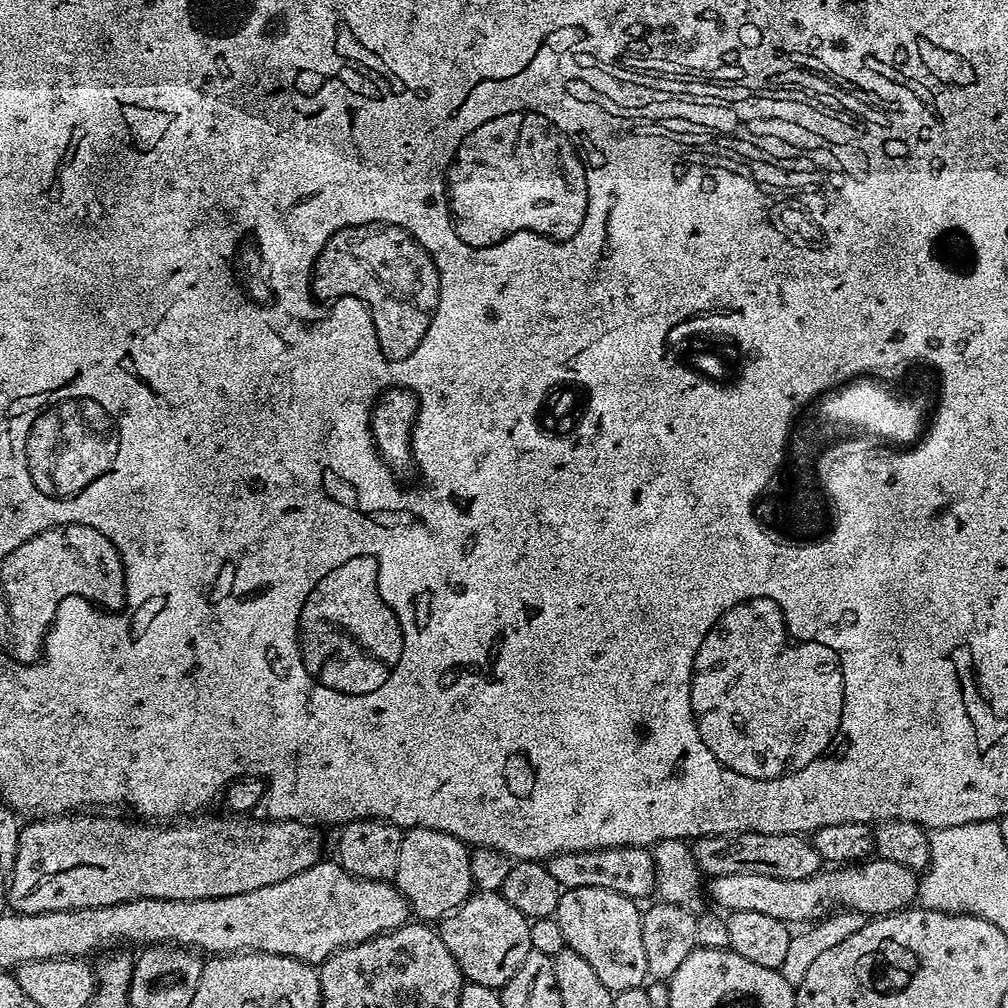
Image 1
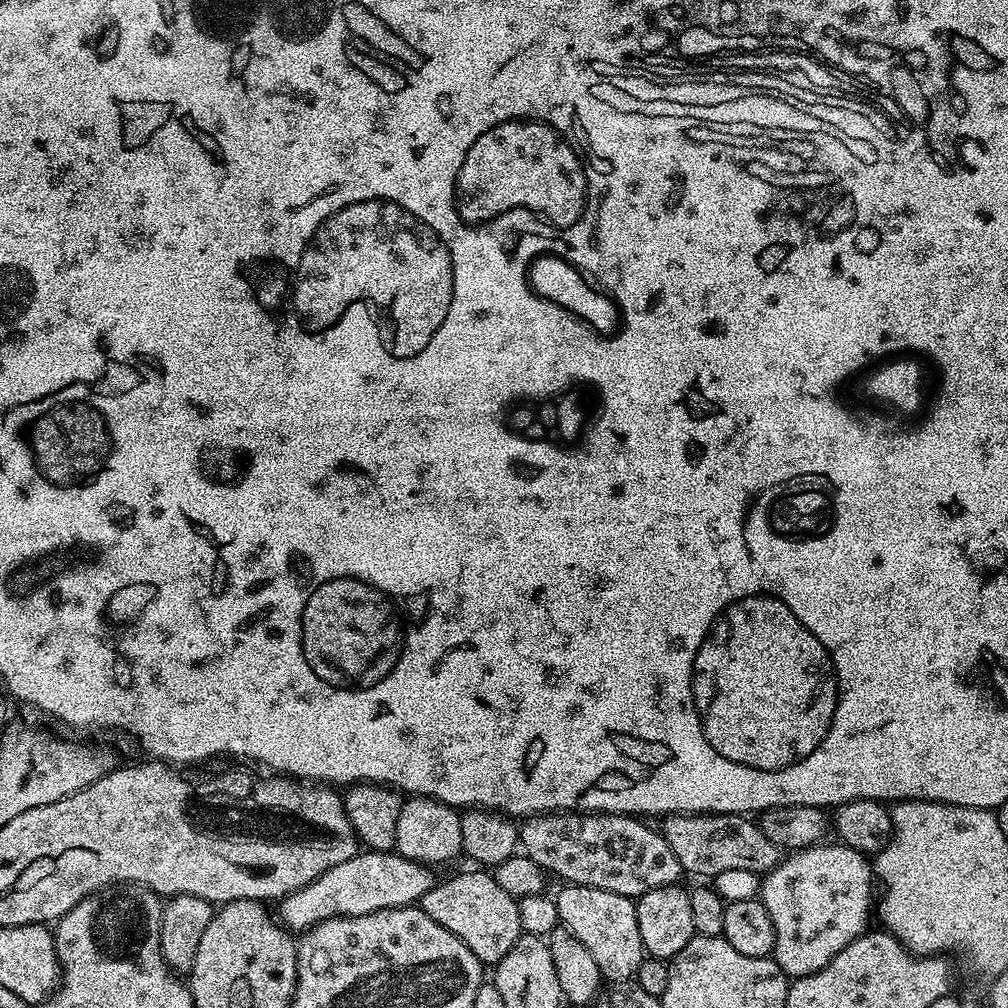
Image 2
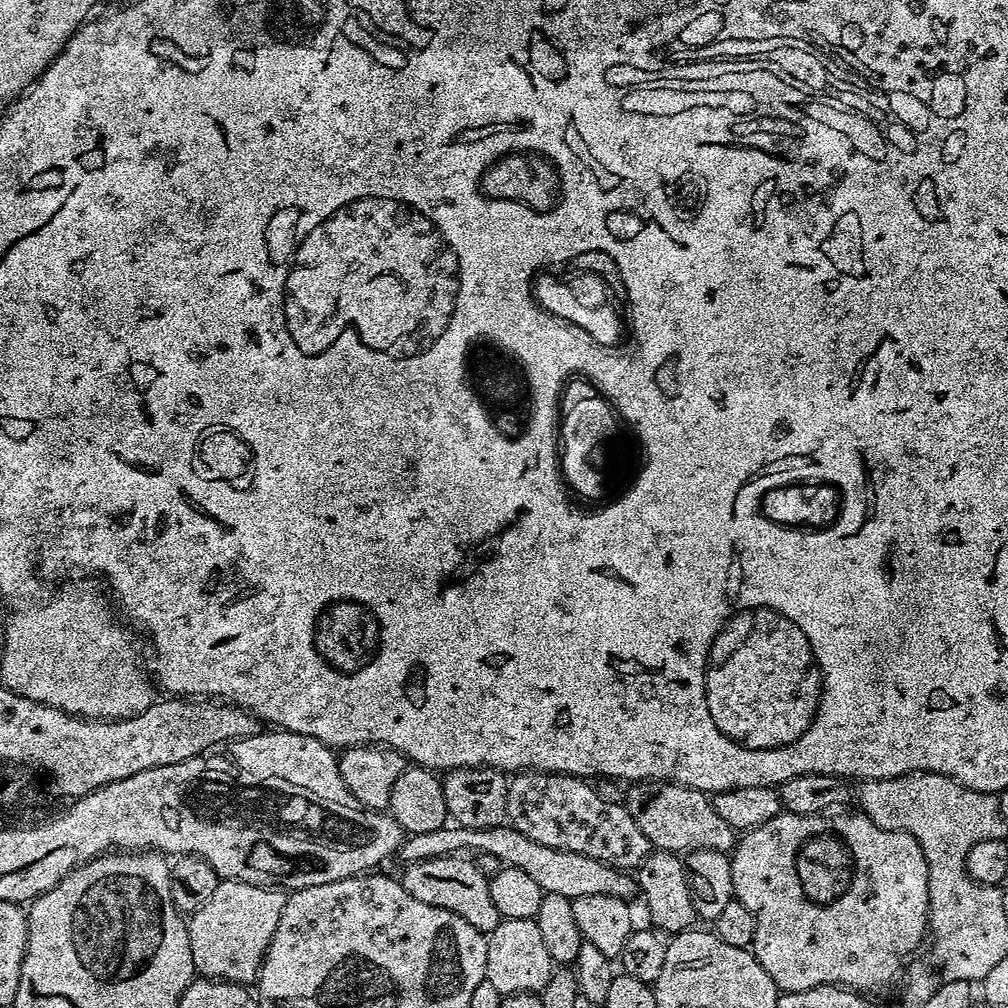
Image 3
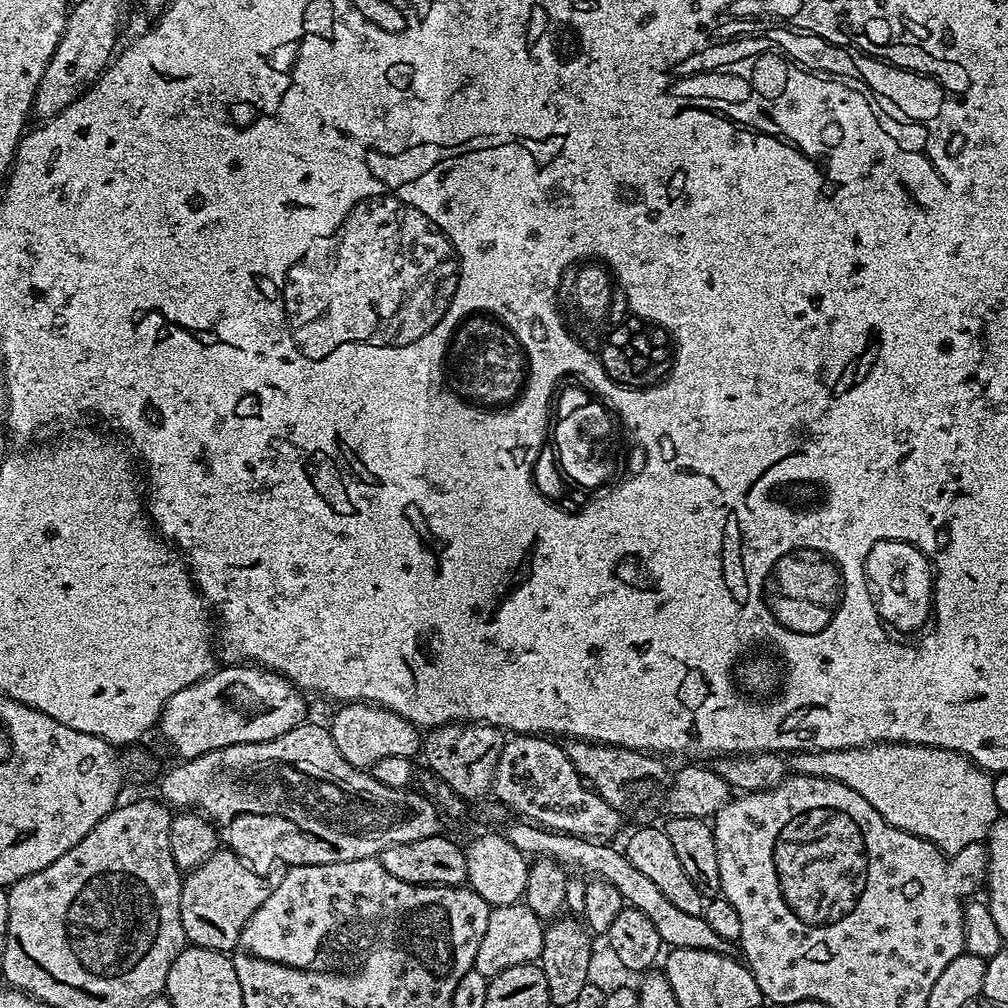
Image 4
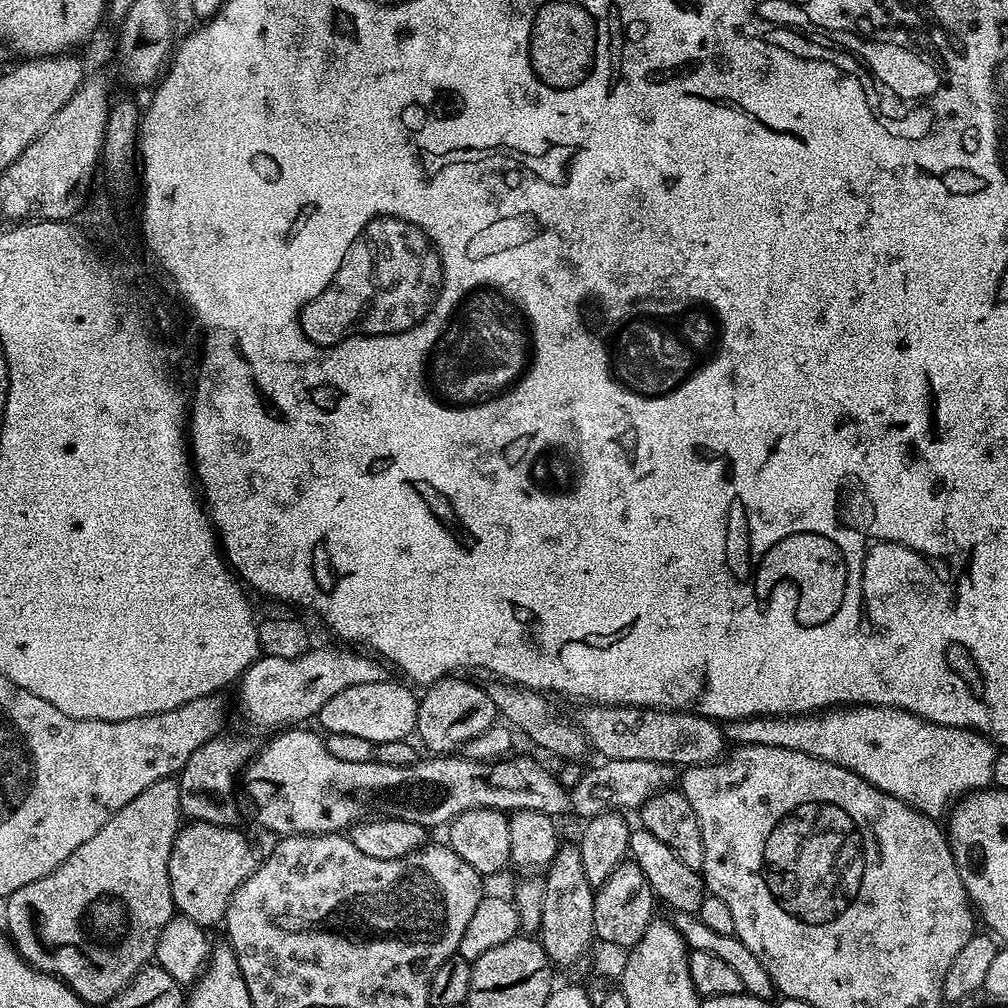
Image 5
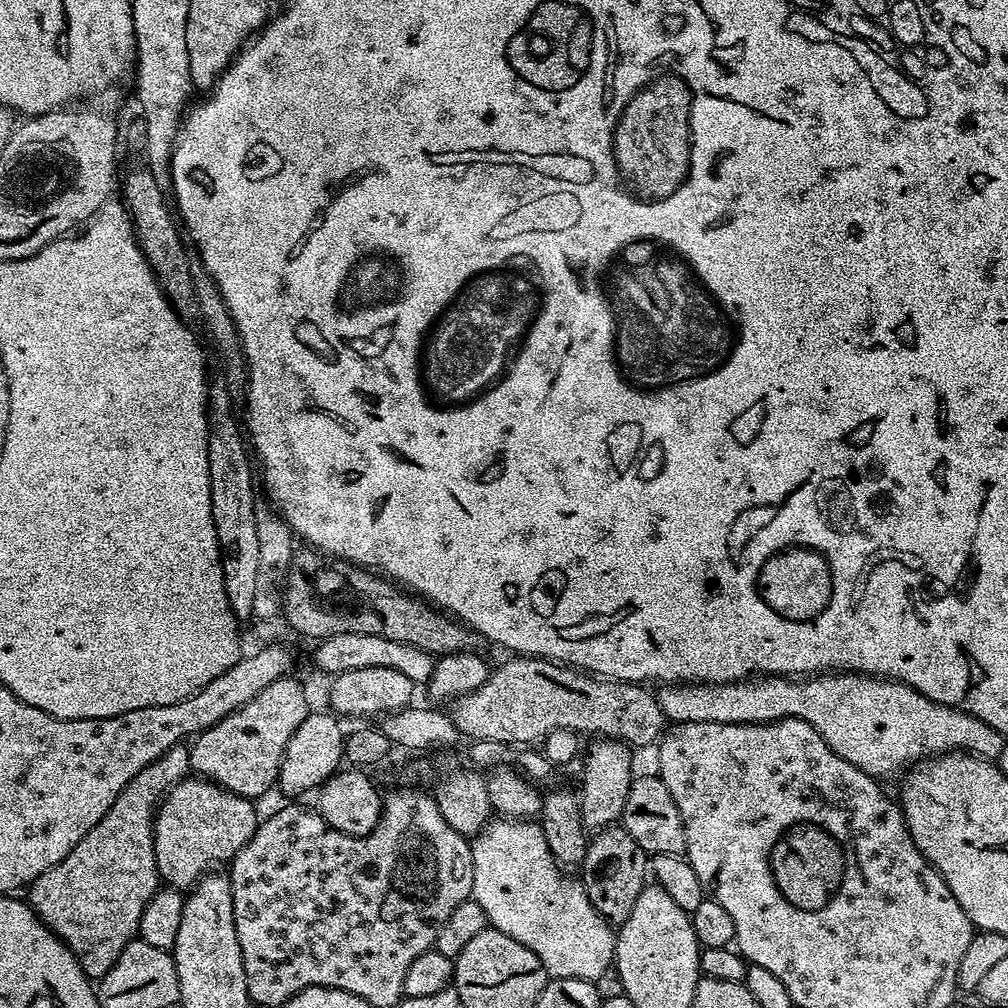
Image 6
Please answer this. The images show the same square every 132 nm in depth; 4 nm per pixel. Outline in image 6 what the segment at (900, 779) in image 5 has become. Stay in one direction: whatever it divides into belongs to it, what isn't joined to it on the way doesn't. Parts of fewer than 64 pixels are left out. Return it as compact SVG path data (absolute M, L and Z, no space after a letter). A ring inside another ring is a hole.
M833 670L827 674L812 674L807 678L789 678L786 676L777 676L775 674L760 674L755 678L745 678L743 680L735 680L733 684L669 684L661 687L655 693L656 701L659 702L660 708L664 711L665 717L669 721L685 724L686 722L734 722L735 724L769 724L771 720L785 720L786 718L798 718L810 722L810 726L814 726L814 730L818 730L818 734L822 734L822 738L830 746L830 750L834 750L834 754L838 754L842 758L846 758L846 762L850 762L854 766L858 766L868 776L877 778L885 778L884 776L892 776L903 773L912 767L917 760L931 758L941 752L956 752L957 750L967 750L975 755L985 758L992 758L992 732L994 726L986 726L986 722L982 722L982 718L974 718L970 713L963 712L957 708L951 708L945 704L934 702L930 698L926 698L918 690L914 690L909 684L901 684L898 680L885 680L883 676L865 676L858 672L842 672Z

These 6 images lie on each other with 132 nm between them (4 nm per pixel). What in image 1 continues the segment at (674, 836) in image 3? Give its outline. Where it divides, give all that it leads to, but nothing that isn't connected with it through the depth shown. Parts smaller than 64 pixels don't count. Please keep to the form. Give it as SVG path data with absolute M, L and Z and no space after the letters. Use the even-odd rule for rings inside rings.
M732 832L728 836L697 836L691 845L692 856L705 877L722 874L767 874L770 878L801 880L821 871L822 861L811 839L800 834L762 834Z

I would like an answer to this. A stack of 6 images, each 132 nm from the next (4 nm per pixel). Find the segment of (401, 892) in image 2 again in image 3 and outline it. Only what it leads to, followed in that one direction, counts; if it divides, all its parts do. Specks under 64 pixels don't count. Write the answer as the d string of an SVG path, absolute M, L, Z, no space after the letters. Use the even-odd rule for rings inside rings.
M507 823L482 830L445 826L438 830L430 830L430 834L408 836L401 844L398 856L399 859L404 859L404 862L411 862L457 854L494 854L494 858L498 858L501 865L530 874L530 878L538 882L538 886L545 894L562 894L570 901L586 898L586 894L610 894L610 898L631 901L632 895L635 897L638 892L638 880L635 875L612 868L606 862L596 861L586 854L570 853L539 845Z

